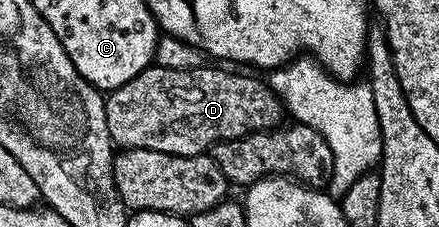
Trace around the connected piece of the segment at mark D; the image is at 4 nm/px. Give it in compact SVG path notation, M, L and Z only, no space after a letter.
M150 65L143 73L131 77L127 85L105 95L107 129L114 144L121 149L134 147L155 149L159 153L172 155L204 155L216 143L238 139L256 131L274 130L282 122L283 104L273 88L268 82L261 80L260 83L253 76L256 74L236 75L233 71L236 70L221 65L206 65L195 69L163 69Z

